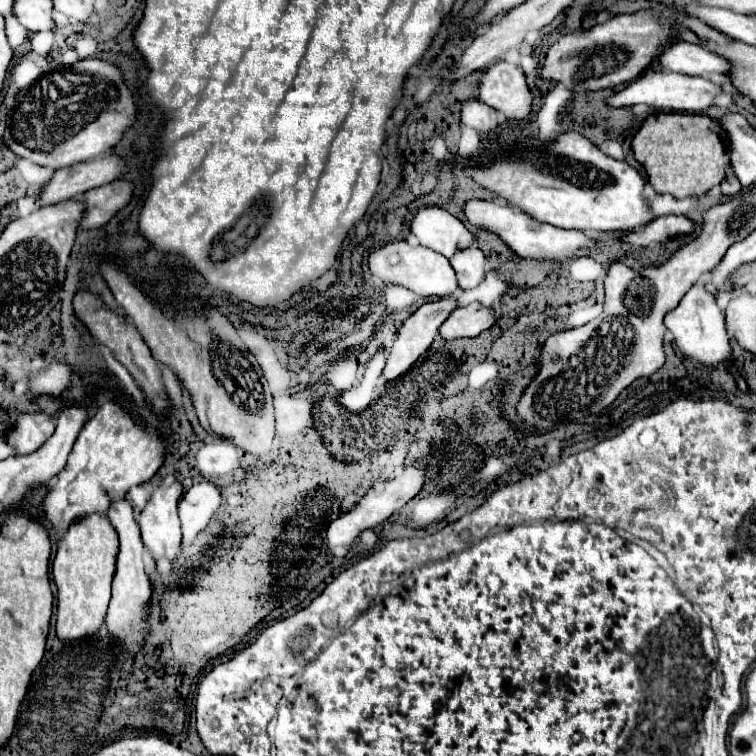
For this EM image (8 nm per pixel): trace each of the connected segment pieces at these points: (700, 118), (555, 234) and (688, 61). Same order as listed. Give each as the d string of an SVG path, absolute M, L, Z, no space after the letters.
M670 112L650 116L636 132L632 150L636 160L646 168L654 190L658 194L672 194L674 198L704 196L726 178L726 170L730 168L726 134L722 134L718 120L704 114Z
M470 200L464 212L474 226L482 226L490 232L496 232L522 258L566 262L566 260L572 260L574 256L598 250L598 240L586 236L584 232L564 230L558 226L550 226L546 222L538 222L536 218L530 218L530 214L522 214L518 208L498 204L494 200Z
M674 42L658 56L662 68L668 72L688 74L688 76L708 76L708 74L728 74L728 60L702 44L690 42Z

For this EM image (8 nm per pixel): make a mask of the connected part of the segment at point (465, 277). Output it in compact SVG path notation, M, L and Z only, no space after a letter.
M466 248L456 252L454 258L450 258L450 264L456 270L460 288L464 290L476 288L486 276L486 262L488 260L480 248Z

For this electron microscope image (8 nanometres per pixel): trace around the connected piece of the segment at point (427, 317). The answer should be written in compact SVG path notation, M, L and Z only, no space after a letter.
M454 300L428 302L428 304L422 304L422 306L402 324L402 328L398 330L396 340L394 340L394 344L392 344L392 350L390 350L390 354L386 356L386 366L384 366L384 370L382 370L382 380L384 380L384 382L394 382L398 376L406 374L422 354L426 354L426 350L430 348L430 344L432 344L438 328L440 328L442 322L450 316L450 312L452 312L454 308L456 308L456 302L454 302Z

